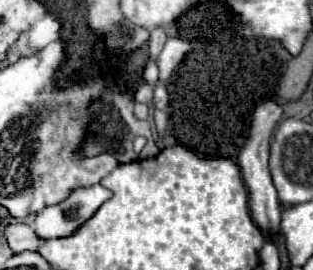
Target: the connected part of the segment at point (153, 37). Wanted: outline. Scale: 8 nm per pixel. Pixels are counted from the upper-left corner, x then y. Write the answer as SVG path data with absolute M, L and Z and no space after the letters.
M154 28L150 34L150 58L156 58L160 54L160 50L164 48L164 42L166 42L164 28Z

